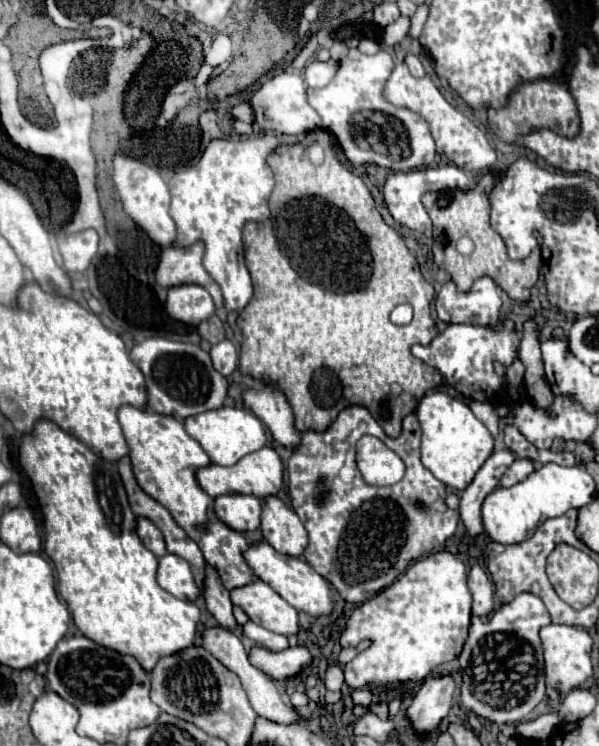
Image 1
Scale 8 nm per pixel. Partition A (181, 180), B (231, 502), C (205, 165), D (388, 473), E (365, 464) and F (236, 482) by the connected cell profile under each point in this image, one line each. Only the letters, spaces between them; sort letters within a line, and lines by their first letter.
A C
B
D E
F

